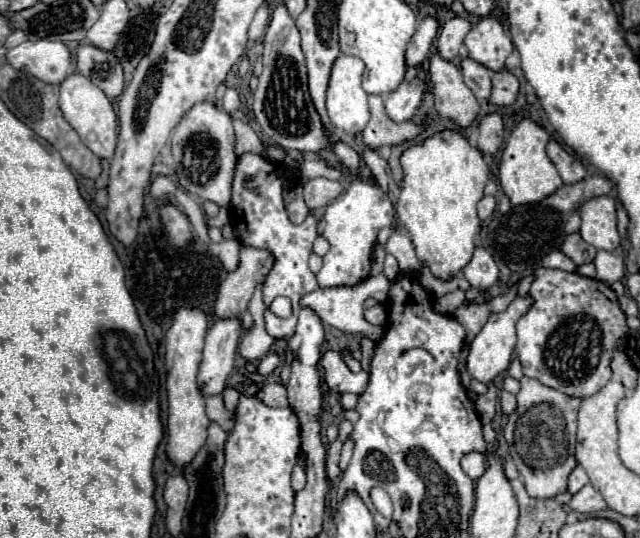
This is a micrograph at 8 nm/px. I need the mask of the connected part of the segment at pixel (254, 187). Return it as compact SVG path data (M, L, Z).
M242 154L238 158L238 168L236 168L234 186L232 186L232 202L230 202L230 220L232 220L232 226L240 230L240 242L254 248L270 248L270 252L274 252L274 258L276 258L274 268L264 280L264 304L270 306L276 296L286 296L292 302L290 318L278 318L270 310L264 312L266 332L274 338L290 338L294 334L294 326L300 312L298 308L300 296L318 288L314 274L308 268L308 256L318 236L318 228L316 228L318 222L314 216L308 216L300 226L294 226L288 220L284 202L282 202L282 184L288 178L292 178L292 174L284 166L270 164L268 160L262 160L262 156Z

